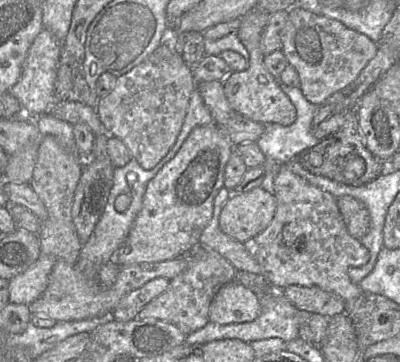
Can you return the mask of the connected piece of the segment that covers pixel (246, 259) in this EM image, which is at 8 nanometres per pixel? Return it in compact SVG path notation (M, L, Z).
M222 187L215 196L212 217L200 235L199 245L224 257L238 272L262 275L260 265L249 254L244 243L227 236L219 227L222 207L231 194L230 190Z

